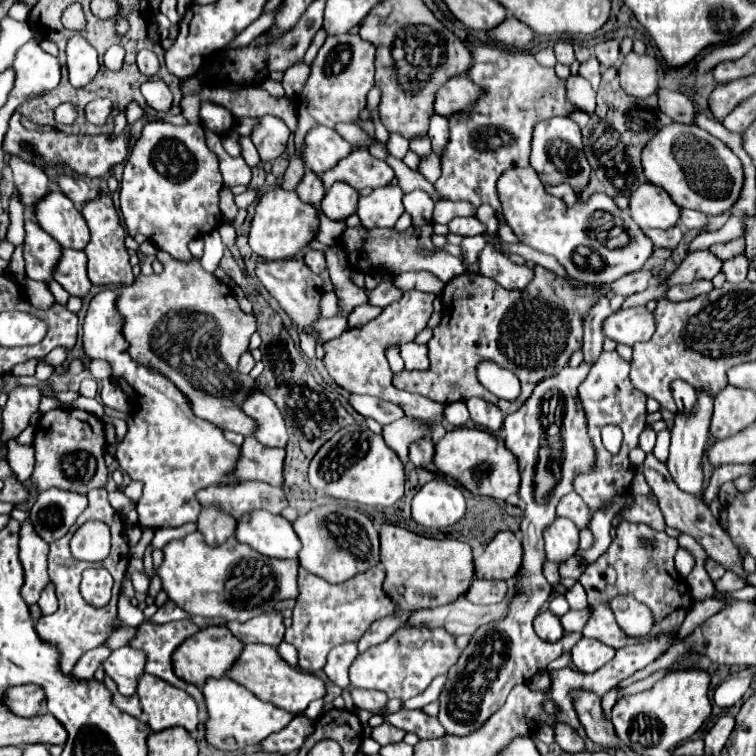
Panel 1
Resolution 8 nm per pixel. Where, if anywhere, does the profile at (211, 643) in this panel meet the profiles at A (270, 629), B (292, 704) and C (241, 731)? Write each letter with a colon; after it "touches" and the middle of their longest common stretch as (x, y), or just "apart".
A: touches (234, 634)
B: touches (236, 660)
C: touches (213, 677)

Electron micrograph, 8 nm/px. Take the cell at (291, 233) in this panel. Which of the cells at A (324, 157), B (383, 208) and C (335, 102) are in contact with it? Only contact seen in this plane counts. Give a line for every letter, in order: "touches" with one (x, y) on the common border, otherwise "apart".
A: apart
B: apart
C: touches (285, 189)

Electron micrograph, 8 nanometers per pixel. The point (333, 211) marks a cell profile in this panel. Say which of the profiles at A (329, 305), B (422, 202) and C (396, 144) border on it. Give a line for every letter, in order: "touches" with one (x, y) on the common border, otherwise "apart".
A: apart
B: apart
C: apart

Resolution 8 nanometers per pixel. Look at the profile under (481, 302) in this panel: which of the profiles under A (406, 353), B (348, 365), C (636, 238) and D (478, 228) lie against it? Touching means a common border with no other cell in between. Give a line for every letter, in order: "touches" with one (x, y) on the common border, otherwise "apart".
A: touches (429, 362)
B: touches (416, 393)
C: touches (593, 283)
D: apart

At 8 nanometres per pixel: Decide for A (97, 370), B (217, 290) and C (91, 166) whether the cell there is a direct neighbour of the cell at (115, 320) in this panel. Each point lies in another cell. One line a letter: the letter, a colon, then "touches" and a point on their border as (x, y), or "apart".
A: touches (107, 362)
B: touches (158, 372)
C: apart

